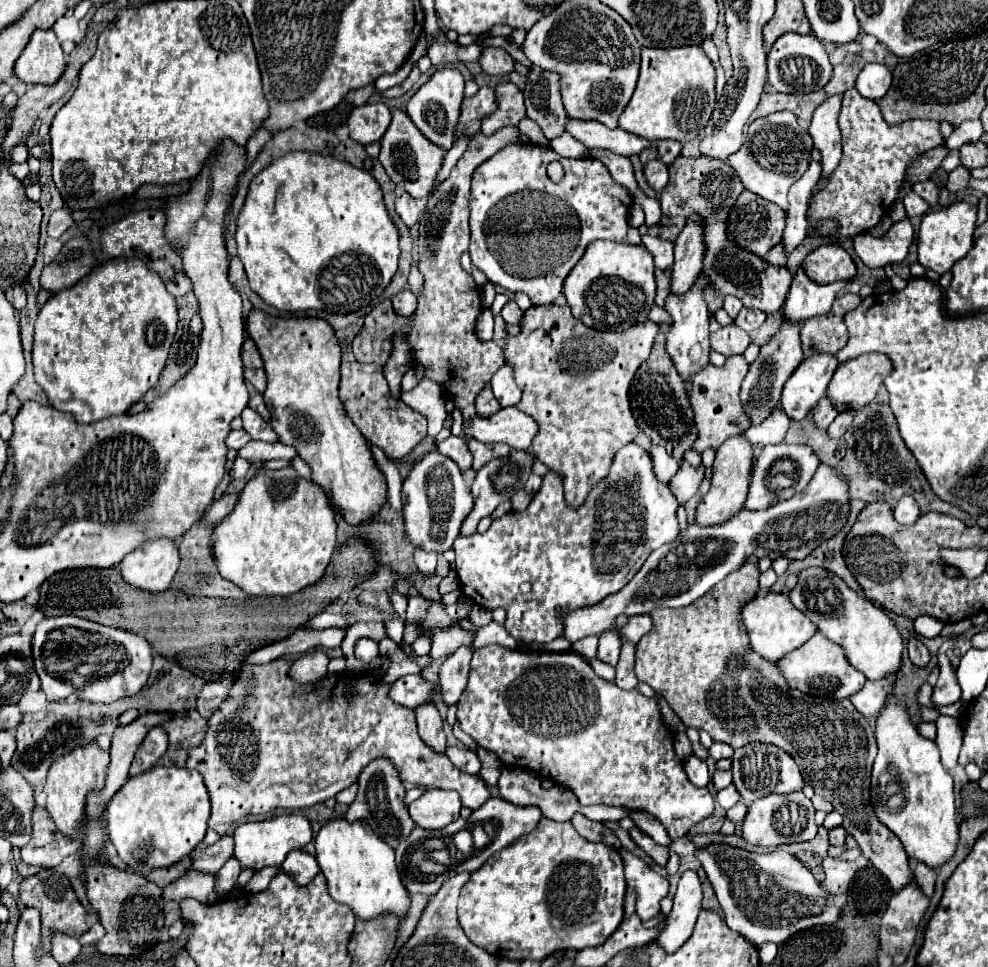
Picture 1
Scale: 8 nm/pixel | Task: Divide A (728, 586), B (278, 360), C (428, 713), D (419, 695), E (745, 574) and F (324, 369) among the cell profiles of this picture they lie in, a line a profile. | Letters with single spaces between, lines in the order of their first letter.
A E
B F
C
D

